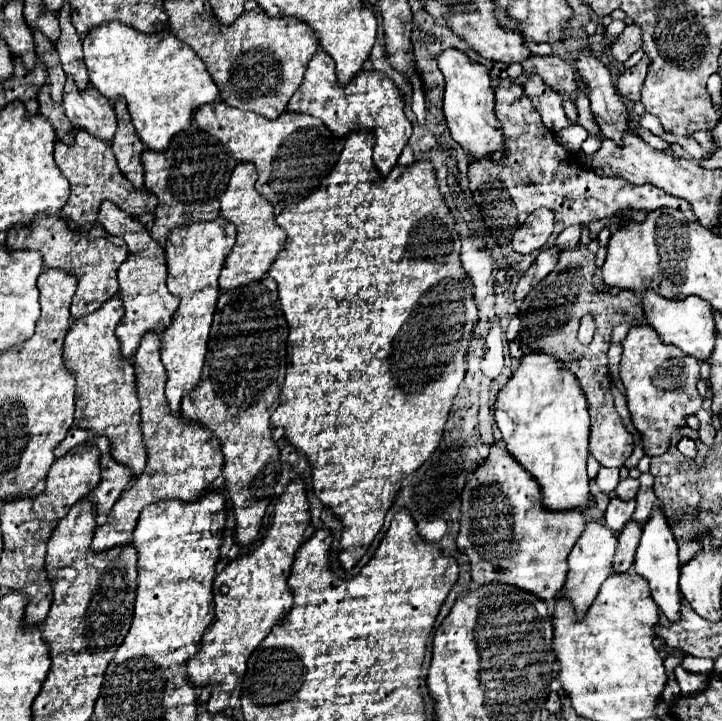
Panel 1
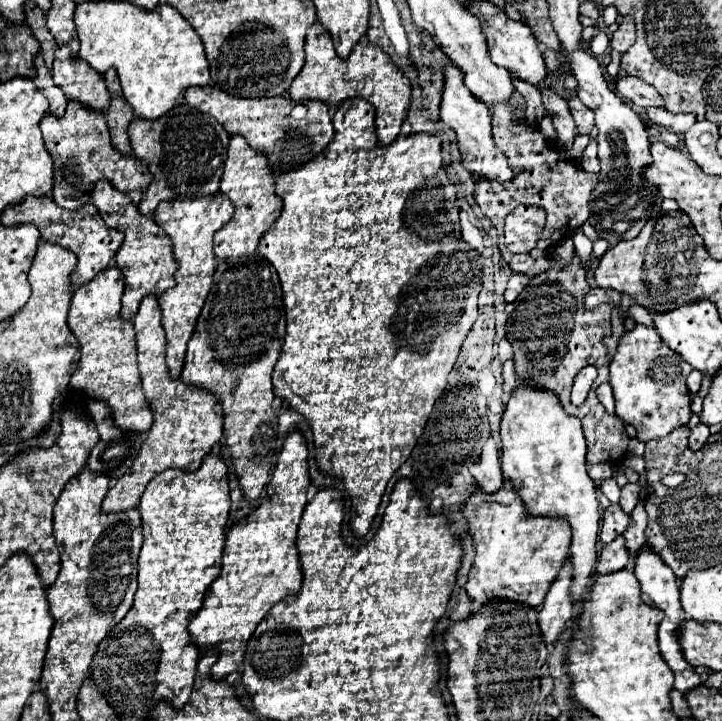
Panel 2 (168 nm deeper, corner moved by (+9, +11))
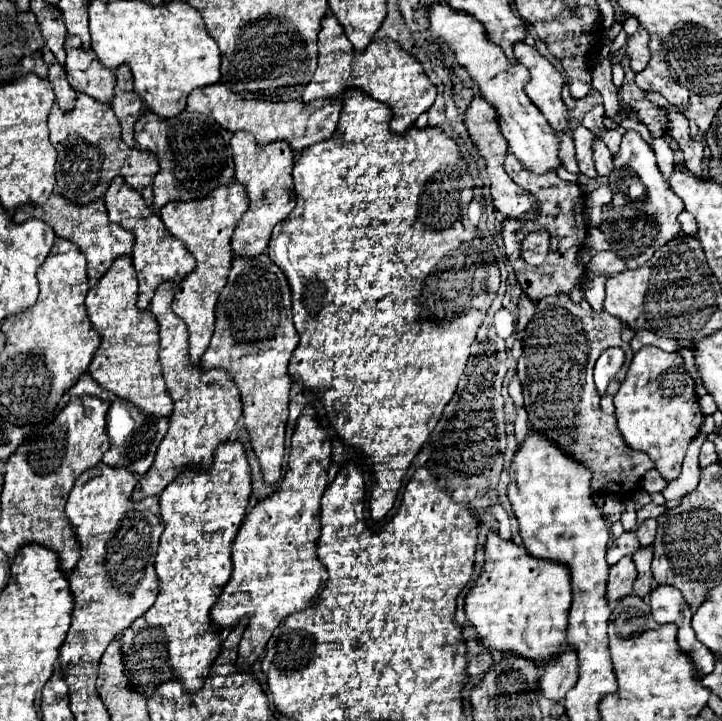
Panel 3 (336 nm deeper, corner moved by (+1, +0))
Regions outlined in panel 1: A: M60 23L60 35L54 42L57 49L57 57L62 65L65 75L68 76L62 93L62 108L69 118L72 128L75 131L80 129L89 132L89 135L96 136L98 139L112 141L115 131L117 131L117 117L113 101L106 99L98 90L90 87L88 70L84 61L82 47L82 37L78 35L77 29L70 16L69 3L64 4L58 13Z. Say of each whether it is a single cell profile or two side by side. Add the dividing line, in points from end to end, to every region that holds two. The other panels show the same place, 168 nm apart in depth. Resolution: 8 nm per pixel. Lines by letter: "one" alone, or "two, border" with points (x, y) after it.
A: two, border (68, 77), (74, 81), (74, 84), (80, 90), (89, 86)

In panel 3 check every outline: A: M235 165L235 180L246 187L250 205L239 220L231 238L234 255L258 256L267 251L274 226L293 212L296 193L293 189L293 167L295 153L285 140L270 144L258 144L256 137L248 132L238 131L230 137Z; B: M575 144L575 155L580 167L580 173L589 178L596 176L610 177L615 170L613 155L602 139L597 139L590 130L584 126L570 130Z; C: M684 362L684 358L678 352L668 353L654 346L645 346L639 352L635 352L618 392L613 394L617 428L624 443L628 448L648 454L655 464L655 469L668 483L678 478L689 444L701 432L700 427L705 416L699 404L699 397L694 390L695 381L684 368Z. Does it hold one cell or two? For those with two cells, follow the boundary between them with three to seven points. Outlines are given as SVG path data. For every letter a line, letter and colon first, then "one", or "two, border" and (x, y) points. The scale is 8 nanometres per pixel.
A: one
B: two, border (595, 137), (592, 145), (592, 159), (594, 167), (599, 174)
C: one

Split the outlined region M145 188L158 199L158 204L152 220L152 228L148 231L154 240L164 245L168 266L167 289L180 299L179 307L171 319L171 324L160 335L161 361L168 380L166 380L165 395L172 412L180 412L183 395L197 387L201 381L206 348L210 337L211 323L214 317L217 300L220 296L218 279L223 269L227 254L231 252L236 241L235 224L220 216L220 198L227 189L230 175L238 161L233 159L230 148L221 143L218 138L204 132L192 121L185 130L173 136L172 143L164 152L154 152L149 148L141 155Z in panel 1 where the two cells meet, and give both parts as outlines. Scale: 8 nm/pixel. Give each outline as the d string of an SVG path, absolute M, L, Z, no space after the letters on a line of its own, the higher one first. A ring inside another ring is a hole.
M192 121L185 130L173 136L172 143L164 152L154 152L149 148L143 150L141 163L145 170L144 187L158 199L148 234L163 244L173 228L216 220L220 216L220 198L238 161L233 159L226 143L221 143Z
M218 216L216 220L173 228L163 243L168 266L167 289L180 299L171 324L160 335L161 361L168 377L165 395L174 413L180 412L183 395L201 381L211 323L220 296L218 279L225 257L235 246L235 241L235 224Z

